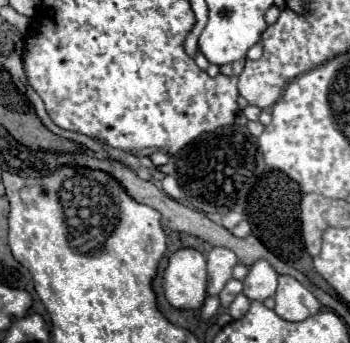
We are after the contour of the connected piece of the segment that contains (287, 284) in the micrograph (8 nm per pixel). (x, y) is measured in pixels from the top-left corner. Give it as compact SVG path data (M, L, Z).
M279 276L275 302L275 312L287 322L301 322L321 310L319 300L291 276Z

